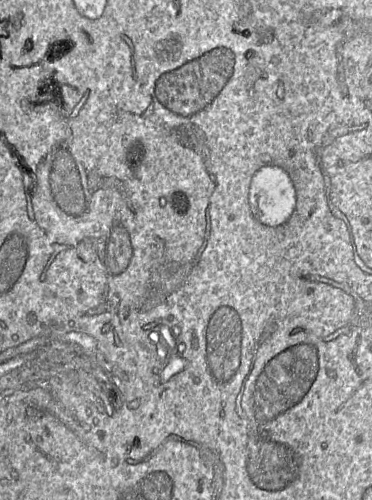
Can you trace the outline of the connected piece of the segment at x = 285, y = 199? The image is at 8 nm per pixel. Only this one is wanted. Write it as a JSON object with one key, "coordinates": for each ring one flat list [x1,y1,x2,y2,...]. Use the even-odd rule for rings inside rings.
{"coordinates":[[278,166,262,167,254,174,248,197,256,219,271,226,284,223,296,204,293,182]]}

